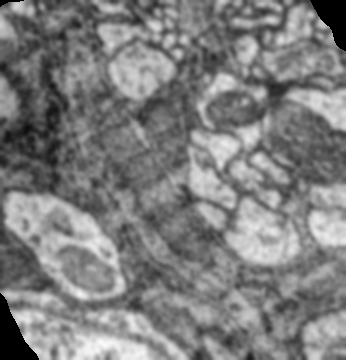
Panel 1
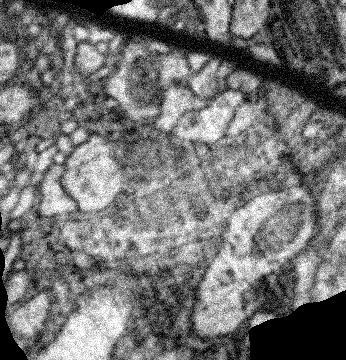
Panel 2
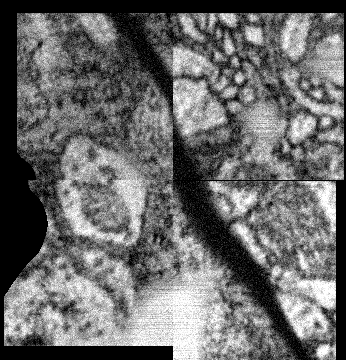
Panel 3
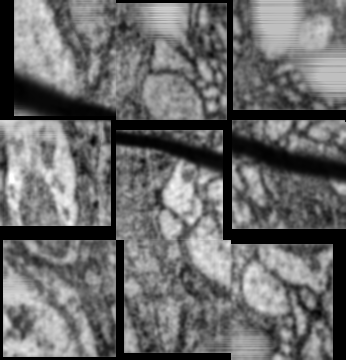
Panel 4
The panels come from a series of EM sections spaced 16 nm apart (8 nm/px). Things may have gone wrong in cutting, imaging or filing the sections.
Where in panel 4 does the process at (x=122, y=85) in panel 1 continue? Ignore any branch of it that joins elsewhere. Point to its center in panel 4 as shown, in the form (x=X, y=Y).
(x=171, y=98)

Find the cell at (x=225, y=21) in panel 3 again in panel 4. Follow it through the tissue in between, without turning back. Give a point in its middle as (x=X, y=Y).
(x=203, y=21)

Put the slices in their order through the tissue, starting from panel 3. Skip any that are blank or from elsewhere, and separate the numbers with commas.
3, 1, 4, 2

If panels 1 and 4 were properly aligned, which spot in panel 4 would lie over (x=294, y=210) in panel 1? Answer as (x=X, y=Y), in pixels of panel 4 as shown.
(x=240, y=248)

